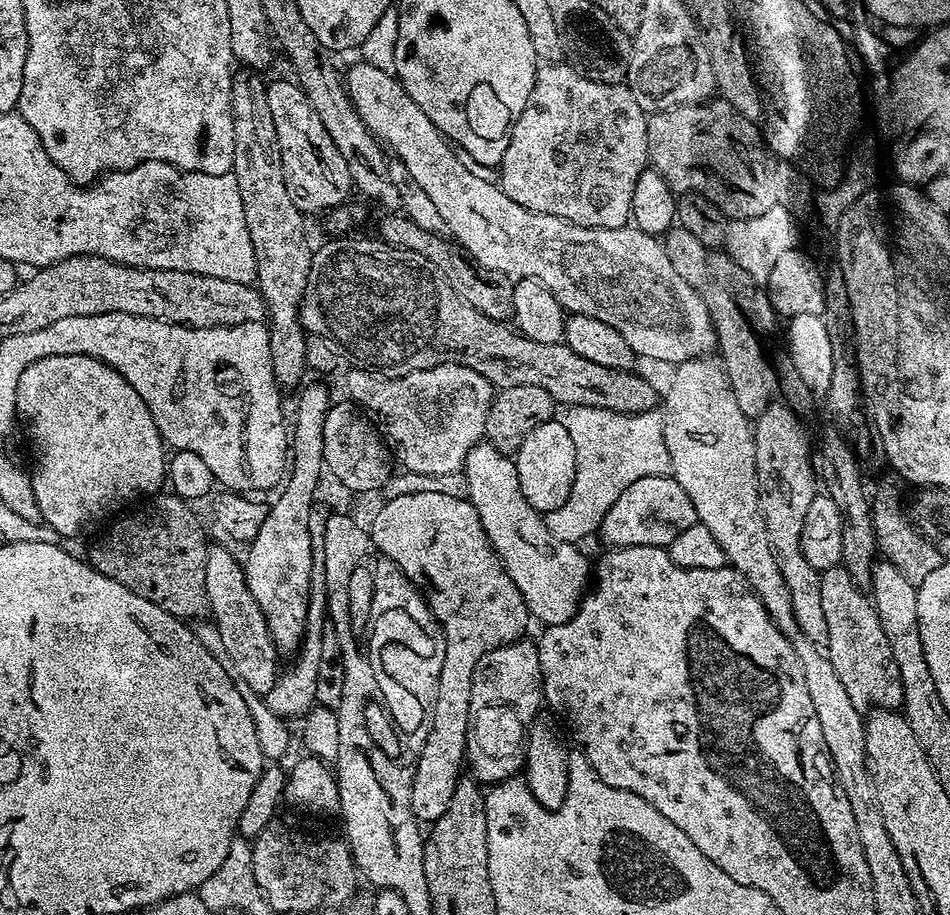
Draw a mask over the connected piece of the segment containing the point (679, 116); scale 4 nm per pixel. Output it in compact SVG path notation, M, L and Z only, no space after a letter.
M713 98L705 100L702 104L683 104L677 108L668 108L664 112L651 113L648 116L648 159L651 167L655 168L658 174L662 174L664 181L671 186L673 193L696 193L702 195L716 206L729 221L758 218L758 214L766 214L766 210L777 207L780 184L777 180L777 165L772 165L772 160L774 161L773 153L768 145L765 144L764 136L758 130L758 126L754 122L750 122L750 118L742 115L729 100Z

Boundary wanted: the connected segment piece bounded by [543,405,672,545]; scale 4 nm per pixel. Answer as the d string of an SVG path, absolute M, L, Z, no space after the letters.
M575 405L567 409L562 416L566 430L570 430L570 438L574 442L574 458L576 473L574 486L570 486L570 498L558 506L558 510L543 513L544 525L554 538L562 542L579 545L588 535L599 533L602 518L606 518L606 510L618 502L618 494L630 486L630 482L638 482L638 478L651 476L670 476L672 463L666 450L666 434L664 433L664 418L659 411L650 412L615 412L606 408Z

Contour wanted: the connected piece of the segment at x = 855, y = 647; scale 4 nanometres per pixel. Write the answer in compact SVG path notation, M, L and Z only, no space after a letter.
M837 566L820 573L822 582L822 611L826 614L826 634L828 643L826 655L834 666L834 674L842 681L850 702L861 714L871 713L873 710L896 710L903 705L904 687L902 674L898 674L898 662L894 662L894 653L890 650L890 641L886 639L886 630L882 630L882 622L876 613L871 599L866 595L865 589L859 588L850 578L850 574L842 566Z

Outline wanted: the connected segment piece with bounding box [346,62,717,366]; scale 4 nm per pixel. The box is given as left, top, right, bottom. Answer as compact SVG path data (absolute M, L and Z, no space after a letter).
M356 62L346 72L346 91L368 131L386 145L395 159L403 162L406 170L410 170L410 178L414 178L414 182L426 190L430 202L438 206L438 214L442 214L451 239L481 269L509 278L540 281L550 289L565 313L598 318L598 322L614 326L614 330L626 338L637 357L643 359L645 356L648 360L661 360L667 366L675 366L687 360L707 357L708 351L717 347L716 331L710 310L706 310L706 302L702 302L700 295L680 277L678 270L674 270L663 243L653 233L635 226L583 228L574 222L518 206L518 202L506 198L499 186L478 178L476 171L461 159L457 149L437 130L434 122L422 114L418 102L406 94L392 72L383 72L375 66Z

